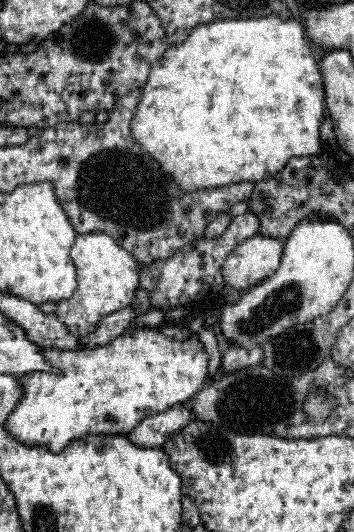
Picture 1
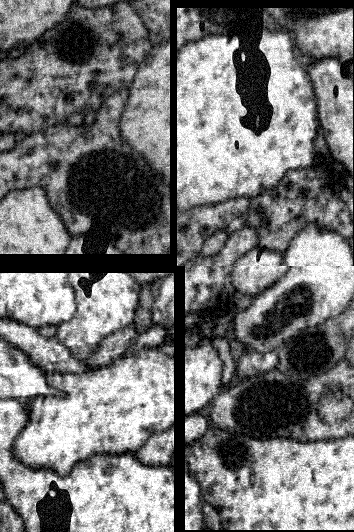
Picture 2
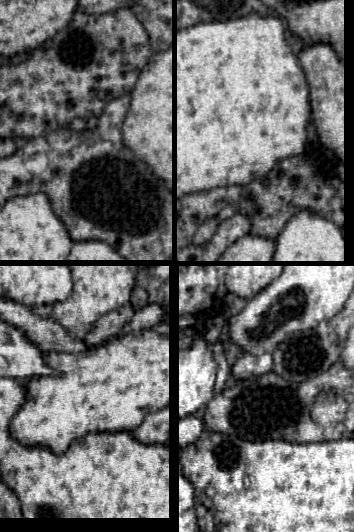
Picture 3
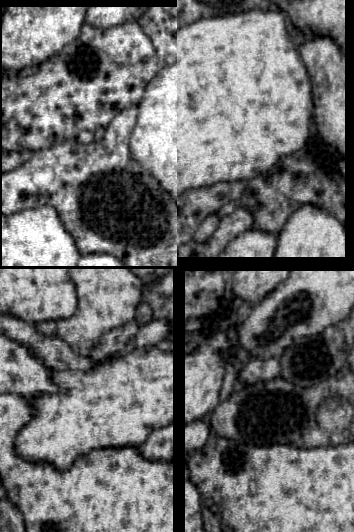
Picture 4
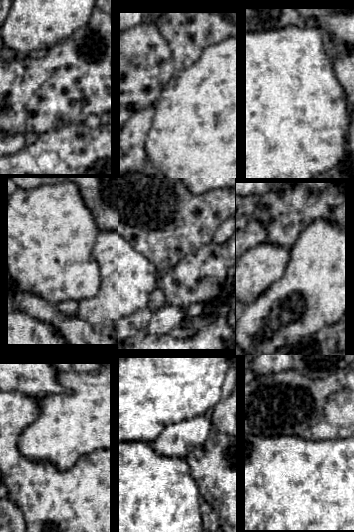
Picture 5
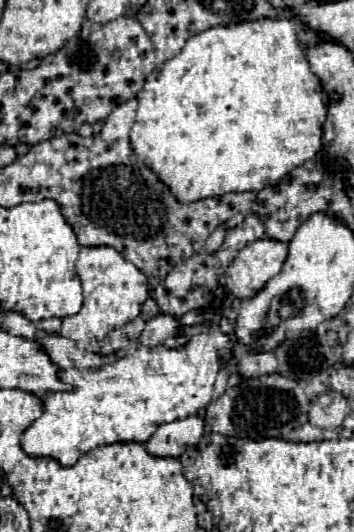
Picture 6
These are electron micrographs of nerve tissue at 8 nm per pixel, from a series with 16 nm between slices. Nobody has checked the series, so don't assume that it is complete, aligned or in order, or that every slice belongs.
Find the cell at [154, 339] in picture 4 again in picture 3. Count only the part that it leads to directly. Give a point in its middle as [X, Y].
[152, 315]

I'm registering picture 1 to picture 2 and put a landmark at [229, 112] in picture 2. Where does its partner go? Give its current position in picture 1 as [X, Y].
[238, 97]

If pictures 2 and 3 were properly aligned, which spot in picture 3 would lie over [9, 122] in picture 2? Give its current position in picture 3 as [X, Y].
[10, 128]

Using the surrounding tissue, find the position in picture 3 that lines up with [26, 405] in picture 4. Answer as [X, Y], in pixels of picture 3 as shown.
[22, 388]

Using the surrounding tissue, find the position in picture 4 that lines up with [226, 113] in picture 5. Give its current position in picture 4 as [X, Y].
[200, 93]

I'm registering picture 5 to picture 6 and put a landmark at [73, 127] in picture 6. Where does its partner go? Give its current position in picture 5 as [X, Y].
[81, 117]

